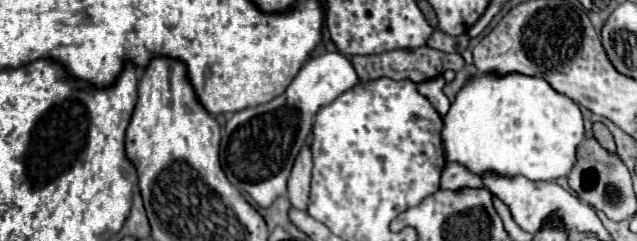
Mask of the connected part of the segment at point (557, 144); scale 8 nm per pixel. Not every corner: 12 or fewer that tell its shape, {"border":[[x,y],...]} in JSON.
{"border":[[473,77],[451,103],[446,162],[567,177],[585,139],[541,77]]}

